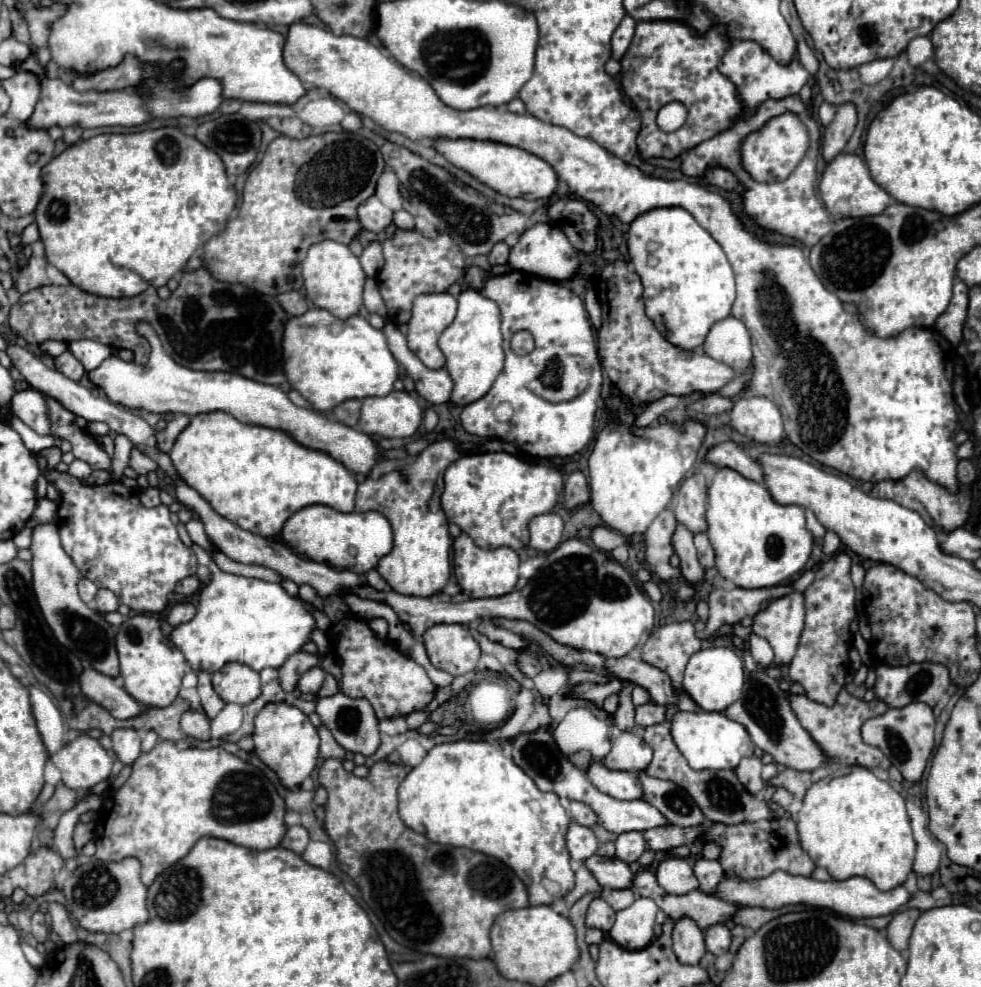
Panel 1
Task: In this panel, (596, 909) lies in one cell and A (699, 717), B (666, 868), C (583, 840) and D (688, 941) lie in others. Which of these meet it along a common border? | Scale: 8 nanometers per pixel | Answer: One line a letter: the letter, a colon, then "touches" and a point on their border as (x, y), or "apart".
A: apart
B: apart
C: apart
D: apart

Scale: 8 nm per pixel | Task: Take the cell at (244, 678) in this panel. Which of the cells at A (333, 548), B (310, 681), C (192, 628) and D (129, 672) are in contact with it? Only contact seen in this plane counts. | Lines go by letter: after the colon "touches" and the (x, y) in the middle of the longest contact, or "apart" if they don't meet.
A: apart
B: apart
C: touches (238, 663)
D: apart

